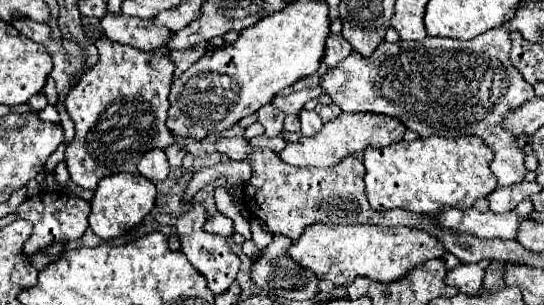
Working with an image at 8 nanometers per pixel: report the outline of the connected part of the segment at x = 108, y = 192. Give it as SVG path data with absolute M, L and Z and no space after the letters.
M133 173L109 175L101 179L95 189L95 197L91 201L89 227L93 229L95 235L99 235L105 241L121 237L129 231L129 227L141 223L143 217L155 207L155 197L157 197L155 183L143 175L133 175Z

